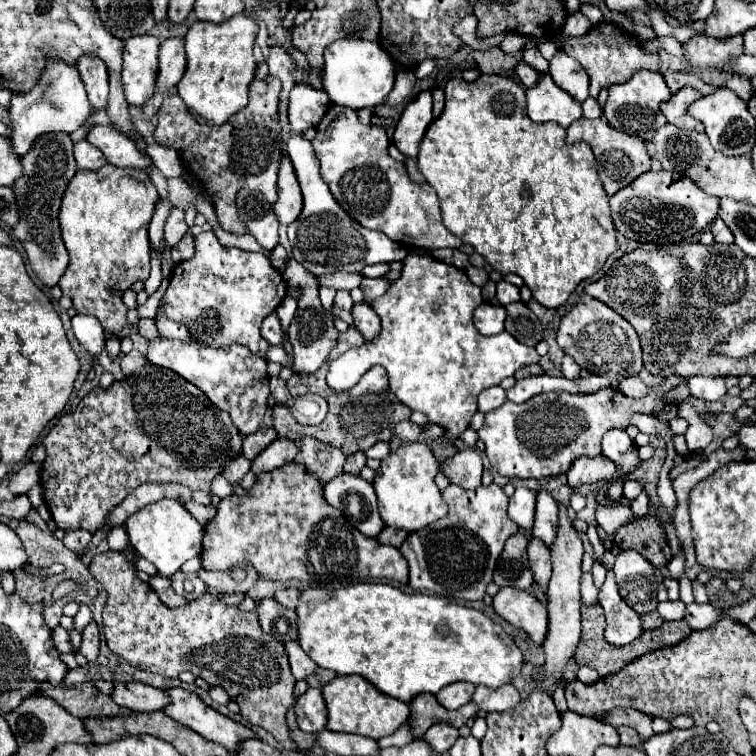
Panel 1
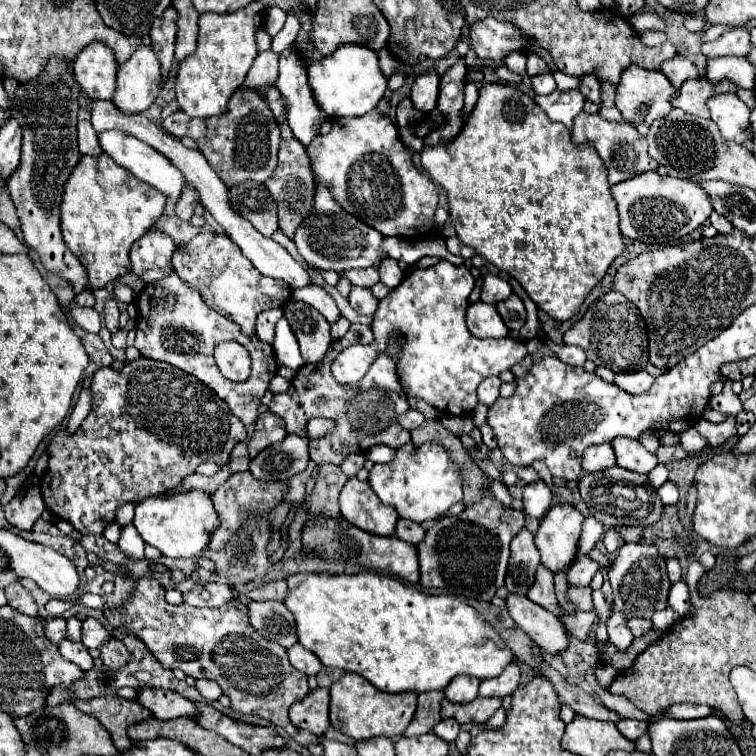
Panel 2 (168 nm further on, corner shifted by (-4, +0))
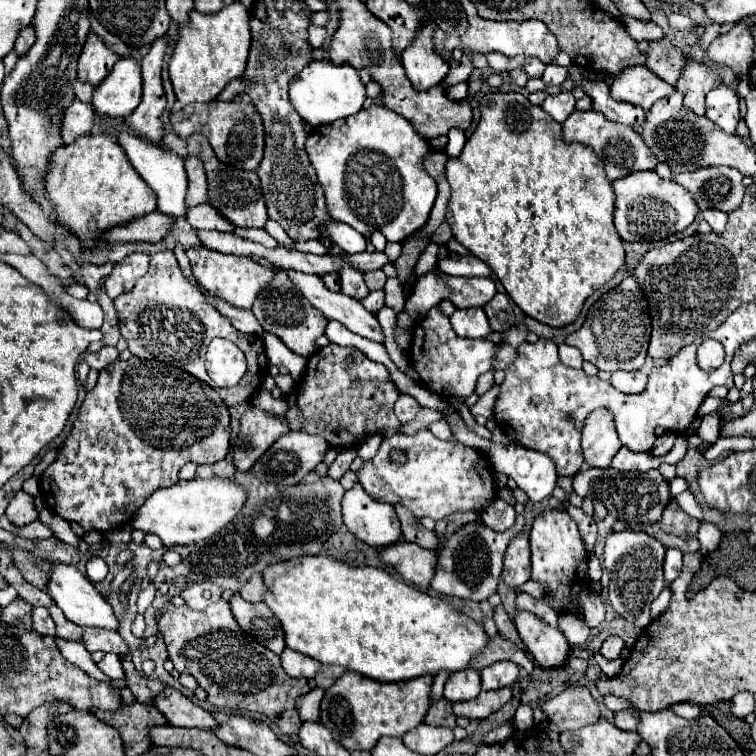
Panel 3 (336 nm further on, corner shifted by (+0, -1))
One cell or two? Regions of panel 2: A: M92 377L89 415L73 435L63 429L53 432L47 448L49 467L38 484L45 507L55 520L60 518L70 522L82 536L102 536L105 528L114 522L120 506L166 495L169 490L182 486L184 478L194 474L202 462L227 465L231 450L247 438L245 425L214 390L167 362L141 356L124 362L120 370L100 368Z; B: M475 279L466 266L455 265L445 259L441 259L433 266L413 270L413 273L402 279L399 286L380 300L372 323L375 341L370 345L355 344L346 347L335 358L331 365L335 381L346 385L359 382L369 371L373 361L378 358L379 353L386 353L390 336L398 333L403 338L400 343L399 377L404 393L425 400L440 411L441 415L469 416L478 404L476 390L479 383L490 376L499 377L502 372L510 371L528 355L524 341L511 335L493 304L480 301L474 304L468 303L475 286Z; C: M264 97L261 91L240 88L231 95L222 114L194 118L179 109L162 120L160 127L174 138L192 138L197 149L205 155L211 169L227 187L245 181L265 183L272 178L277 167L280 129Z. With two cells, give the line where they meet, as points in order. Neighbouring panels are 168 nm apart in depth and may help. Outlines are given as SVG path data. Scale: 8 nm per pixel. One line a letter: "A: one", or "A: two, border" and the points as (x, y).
A: one
B: two, border (470, 304), (465, 311), (465, 324), (475, 336), (487, 338), (510, 335)
C: one

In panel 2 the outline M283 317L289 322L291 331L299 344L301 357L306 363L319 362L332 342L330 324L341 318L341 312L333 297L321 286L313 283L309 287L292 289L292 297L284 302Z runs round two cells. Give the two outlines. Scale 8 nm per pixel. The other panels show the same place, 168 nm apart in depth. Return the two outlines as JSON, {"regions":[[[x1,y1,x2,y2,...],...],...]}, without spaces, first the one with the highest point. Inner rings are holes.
{"regions":[[[315,283,309,287,292,289,292,299,301,300,322,312,329,325,337,322,342,316,333,297,329,296,324,288]],[[288,298,284,302,283,317,289,322,291,331,299,344,301,357,306,363,319,362,332,342,329,322,323,313,310,304]]]}

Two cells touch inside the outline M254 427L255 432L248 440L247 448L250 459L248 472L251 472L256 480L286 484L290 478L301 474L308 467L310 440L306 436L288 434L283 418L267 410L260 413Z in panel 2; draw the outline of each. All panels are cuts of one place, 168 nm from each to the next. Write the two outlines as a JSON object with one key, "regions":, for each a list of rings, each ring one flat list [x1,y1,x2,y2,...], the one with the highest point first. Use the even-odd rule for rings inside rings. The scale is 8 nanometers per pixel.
{"regions":[[[269,410,260,413,254,427,255,432,253,432,247,444,250,460,258,456,264,448,272,446,287,437,286,423,283,421,283,418]],[[288,434,250,460,248,472,256,480,286,484,301,474,310,460,310,440,306,436]]]}

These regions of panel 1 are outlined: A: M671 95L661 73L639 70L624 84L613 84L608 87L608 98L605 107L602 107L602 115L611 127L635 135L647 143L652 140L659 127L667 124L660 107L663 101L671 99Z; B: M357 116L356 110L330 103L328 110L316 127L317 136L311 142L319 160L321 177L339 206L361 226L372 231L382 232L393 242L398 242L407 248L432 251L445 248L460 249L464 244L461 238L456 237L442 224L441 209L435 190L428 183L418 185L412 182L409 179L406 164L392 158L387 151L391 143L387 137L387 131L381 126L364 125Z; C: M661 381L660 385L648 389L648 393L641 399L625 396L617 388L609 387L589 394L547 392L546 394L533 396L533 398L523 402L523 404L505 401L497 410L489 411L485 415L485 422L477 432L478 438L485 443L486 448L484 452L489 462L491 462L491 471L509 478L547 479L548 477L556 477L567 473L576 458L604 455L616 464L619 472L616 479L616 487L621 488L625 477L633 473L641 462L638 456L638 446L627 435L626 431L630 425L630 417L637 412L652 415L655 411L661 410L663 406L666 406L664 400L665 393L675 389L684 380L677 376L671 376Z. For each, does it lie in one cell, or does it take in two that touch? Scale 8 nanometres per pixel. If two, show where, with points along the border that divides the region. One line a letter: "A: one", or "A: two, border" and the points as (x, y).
A: one
B: one
C: two, border (625, 429), (612, 428), (602, 436), (602, 454)

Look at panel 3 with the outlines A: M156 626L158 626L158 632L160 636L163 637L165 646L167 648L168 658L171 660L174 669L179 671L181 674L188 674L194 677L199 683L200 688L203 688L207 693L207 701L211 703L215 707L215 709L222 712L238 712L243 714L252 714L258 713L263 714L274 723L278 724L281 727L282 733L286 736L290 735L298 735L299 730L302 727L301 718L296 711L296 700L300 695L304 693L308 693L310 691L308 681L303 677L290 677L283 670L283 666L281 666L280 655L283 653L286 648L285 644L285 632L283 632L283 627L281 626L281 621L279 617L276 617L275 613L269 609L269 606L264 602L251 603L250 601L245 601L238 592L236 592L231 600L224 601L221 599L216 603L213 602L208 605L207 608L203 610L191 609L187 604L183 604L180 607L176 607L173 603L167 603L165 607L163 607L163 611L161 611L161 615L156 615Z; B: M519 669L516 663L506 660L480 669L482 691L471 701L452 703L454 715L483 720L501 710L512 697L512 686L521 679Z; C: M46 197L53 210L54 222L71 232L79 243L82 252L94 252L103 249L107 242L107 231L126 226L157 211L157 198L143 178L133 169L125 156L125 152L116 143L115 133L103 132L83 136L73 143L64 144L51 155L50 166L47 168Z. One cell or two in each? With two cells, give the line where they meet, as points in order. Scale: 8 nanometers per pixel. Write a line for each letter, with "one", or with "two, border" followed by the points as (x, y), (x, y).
A: two, border (228, 601), (230, 611), (236, 622), (257, 641), (279, 656)
B: two, border (511, 688), (503, 687), (482, 690)
C: one

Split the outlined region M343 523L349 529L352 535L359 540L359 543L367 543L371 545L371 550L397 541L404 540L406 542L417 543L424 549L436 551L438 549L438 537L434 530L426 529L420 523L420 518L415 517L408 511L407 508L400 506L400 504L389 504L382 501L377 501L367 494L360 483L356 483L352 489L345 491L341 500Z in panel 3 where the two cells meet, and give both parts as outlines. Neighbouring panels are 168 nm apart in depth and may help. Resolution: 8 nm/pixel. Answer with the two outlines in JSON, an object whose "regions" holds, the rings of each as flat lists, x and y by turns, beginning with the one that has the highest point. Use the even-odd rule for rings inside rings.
{"regions":[[[356,483,352,489,345,491,341,500,343,523,352,535,359,540,359,543,371,545,371,550,402,540,402,531,396,509,393,504,377,501,367,494,360,483]],[[395,504,395,509,401,524,402,540,417,543,430,551,438,549,438,537,434,530,426,529,421,525,420,518,415,517,411,511,400,504]]]}

